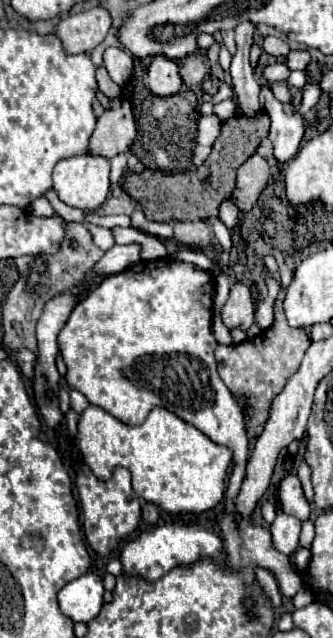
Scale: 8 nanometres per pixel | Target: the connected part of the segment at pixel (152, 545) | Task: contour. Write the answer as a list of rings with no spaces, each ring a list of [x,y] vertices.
[[[178,523],[156,525],[156,527],[150,527],[148,531],[140,531],[138,537],[134,537],[132,541],[126,541],[120,549],[122,573],[130,577],[140,577],[148,583],[158,581],[164,573],[168,573],[176,565],[194,563],[198,557],[210,557],[214,561],[226,559],[226,555],[222,553],[220,537],[200,525],[178,525]]]

